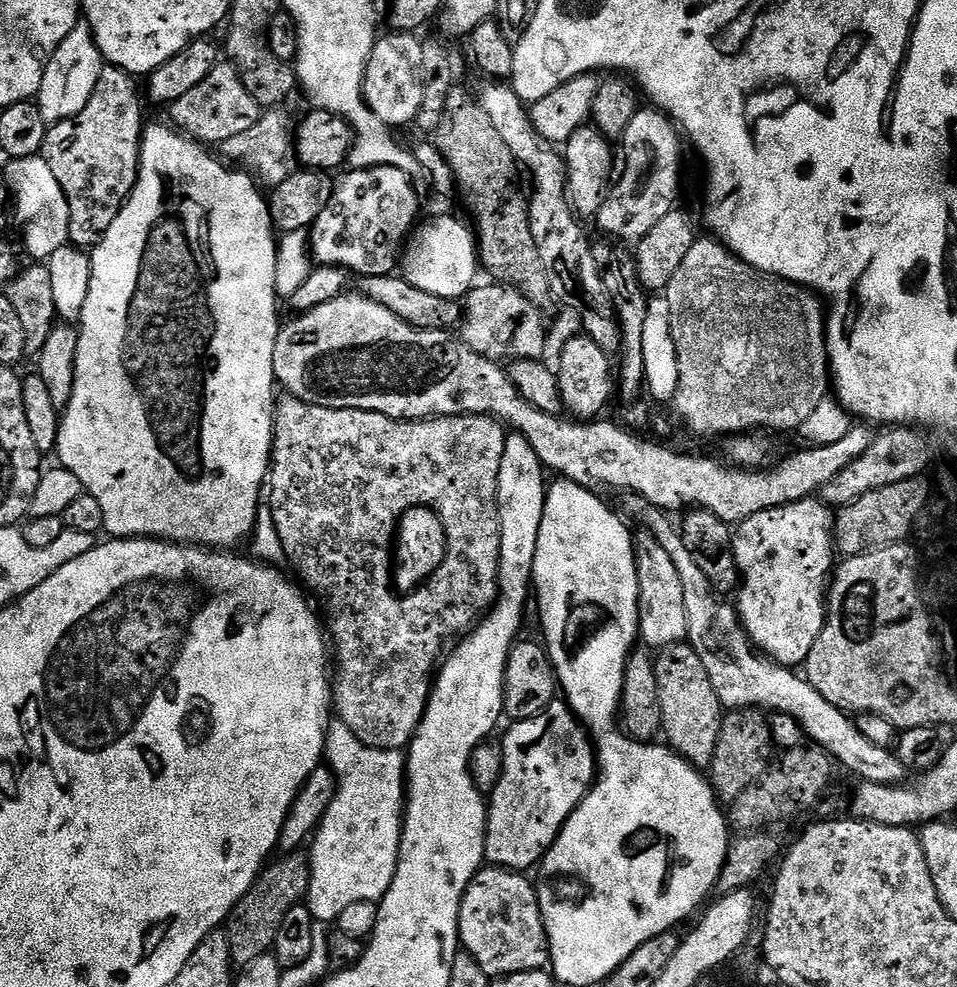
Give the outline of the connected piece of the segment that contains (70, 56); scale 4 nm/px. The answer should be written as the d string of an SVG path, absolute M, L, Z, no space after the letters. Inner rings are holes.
M77 22L74 30L70 30L70 34L62 38L58 50L54 50L54 54L48 59L40 89L34 97L35 103L40 106L42 118L49 126L63 120L73 120L75 116L82 114L86 102L90 102L90 94L94 94L94 86L98 86L98 78L105 63L100 48L96 45L92 27L87 22Z

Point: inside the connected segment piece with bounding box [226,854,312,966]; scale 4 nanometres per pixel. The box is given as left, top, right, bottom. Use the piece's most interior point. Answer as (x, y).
(253, 925)

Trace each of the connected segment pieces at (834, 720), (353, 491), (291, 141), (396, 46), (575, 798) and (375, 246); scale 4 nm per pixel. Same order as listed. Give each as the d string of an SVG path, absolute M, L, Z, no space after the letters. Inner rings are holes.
M636 492L623 493L625 517L633 516L670 554L674 567L678 569L678 578L682 578L682 598L686 602L686 622L688 623L687 643L702 658L702 666L706 666L706 674L710 674L710 682L714 685L714 694L718 694L721 705L725 709L759 708L769 713L781 712L790 714L802 726L805 737L815 747L823 748L832 755L833 761L844 768L849 768L861 781L869 784L902 784L909 779L910 769L898 762L895 751L874 746L866 734L854 723L849 713L838 706L826 702L814 686L806 678L801 678L793 669L769 660L761 654L748 636L744 625L740 623L740 613L735 607L727 604L710 586L710 580L702 569L694 562L690 550L686 550L686 542L682 542L677 521L669 513L658 506L646 502Z
M284 394L277 399L272 414L272 462L266 481L266 506L272 512L278 538L282 538L285 561L296 567L299 583L309 593L316 592L320 599L322 620L330 637L330 648L334 653L334 683L332 698L335 715L362 742L378 750L404 750L412 742L428 705L434 673L445 655L444 643L451 636L460 638L473 627L495 604L499 596L499 575L501 558L500 508L496 504L498 474L504 453L505 425L491 416L438 416L431 420L391 420L386 414L367 412L357 408L327 408L302 402ZM412 507L435 509L445 528L447 550L438 570L418 590L401 598L393 588L394 537L397 524L404 512Z
M280 106L267 109L258 118L258 122L250 126L250 130L245 130L234 138L226 138L226 142L218 146L219 155L225 161L251 174L268 190L282 186L282 182L286 182L286 178L290 178L298 170L294 120L291 120L284 110Z
M393 31L391 35L381 35L372 47L364 75L364 97L370 110L374 110L374 114L378 114L382 122L386 122L393 130L399 130L403 124L411 125L415 121L422 106L423 46L415 35L397 31Z
M563 699L552 701L550 707L534 718L515 721L502 737L504 761L502 778L487 797L488 824L484 828L484 859L489 865L513 870L535 869L558 838L562 826L586 798L598 775L596 749L590 733L576 713Z
M369 168L366 172L352 170L347 174L348 180L342 181L337 188L335 185L327 204L312 224L311 255L321 265L339 266L360 276L395 273L402 256L402 245L413 227L418 193L408 176L396 168Z

